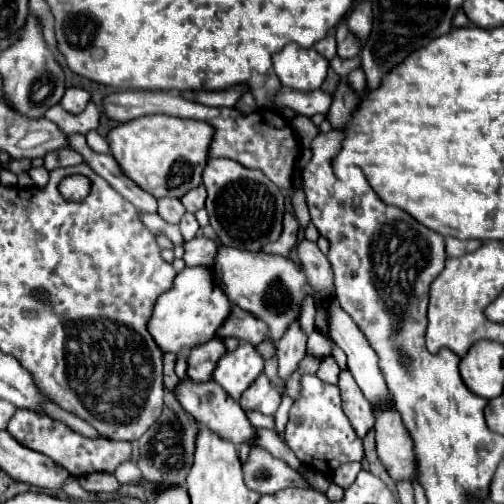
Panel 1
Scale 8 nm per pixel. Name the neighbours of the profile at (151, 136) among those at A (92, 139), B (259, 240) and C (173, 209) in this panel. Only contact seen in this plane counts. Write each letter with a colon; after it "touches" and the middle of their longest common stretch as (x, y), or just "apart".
A: touches (109, 144)
B: touches (201, 178)
C: touches (169, 196)

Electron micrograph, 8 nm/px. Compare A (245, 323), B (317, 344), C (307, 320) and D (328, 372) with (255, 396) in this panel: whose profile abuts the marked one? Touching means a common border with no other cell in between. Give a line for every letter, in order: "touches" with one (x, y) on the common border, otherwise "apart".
A: apart
B: apart
C: apart
D: apart

